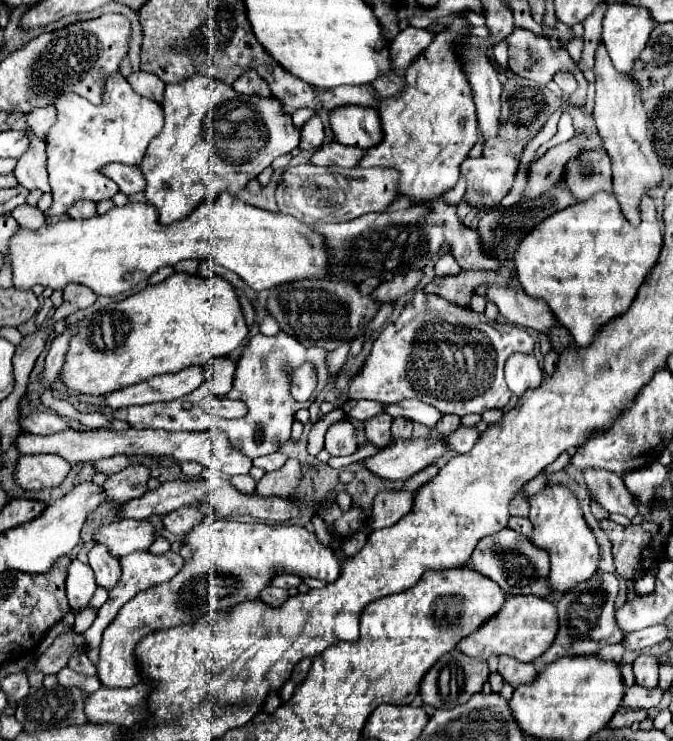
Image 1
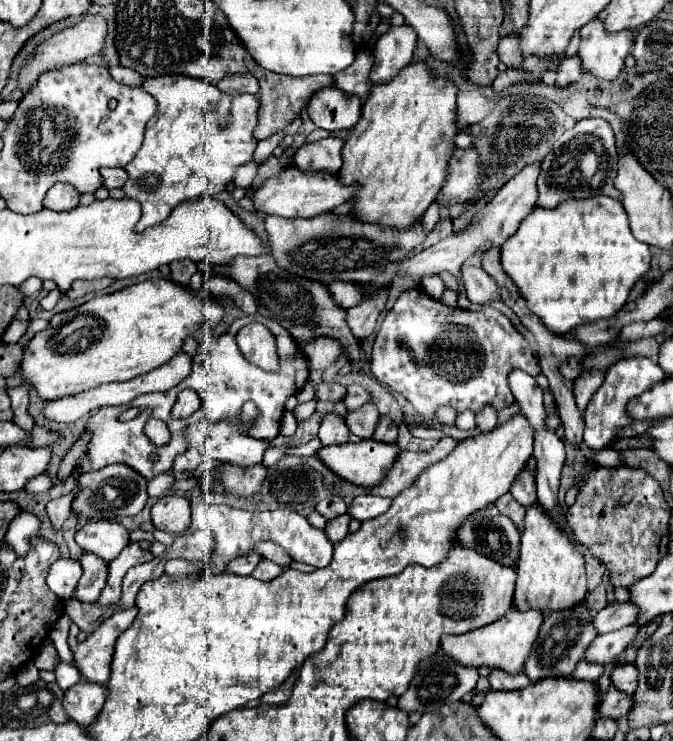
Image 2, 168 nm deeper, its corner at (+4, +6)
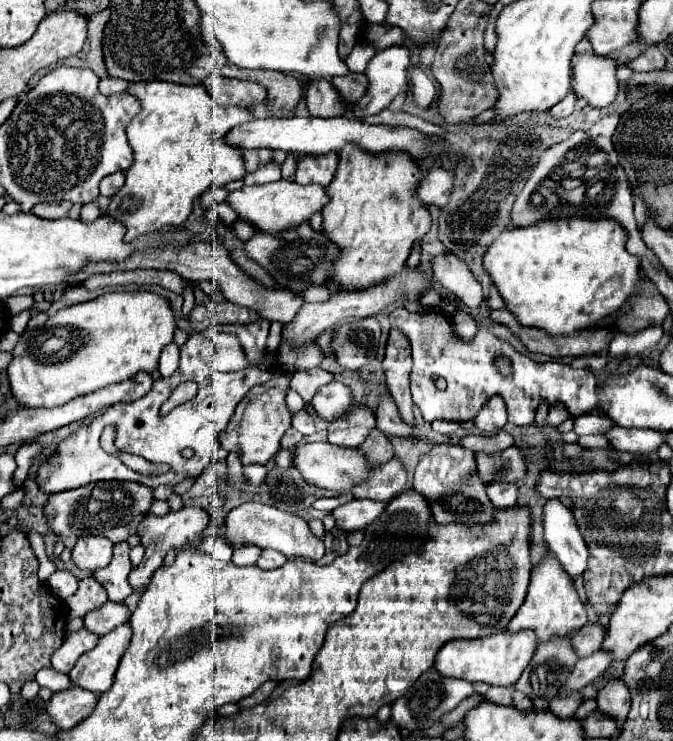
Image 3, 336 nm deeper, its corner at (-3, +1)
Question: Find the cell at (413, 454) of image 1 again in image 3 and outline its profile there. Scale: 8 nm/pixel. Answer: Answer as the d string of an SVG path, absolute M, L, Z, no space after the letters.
M310 442L310 444L302 444L294 450L294 466L302 472L302 476L320 488L326 490L336 490L340 494L344 492L352 492L354 486L362 484L370 472L374 470L368 460L366 454L362 454L362 450L358 448L342 448L342 446L332 446L330 442Z

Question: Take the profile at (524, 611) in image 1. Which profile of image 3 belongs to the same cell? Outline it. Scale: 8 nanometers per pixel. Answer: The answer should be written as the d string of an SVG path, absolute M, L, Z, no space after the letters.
M502 630L478 640L450 640L440 648L434 666L438 672L442 672L442 676L462 678L470 682L488 682L494 686L512 686L518 682L524 668L530 664L536 646L538 640L532 630Z

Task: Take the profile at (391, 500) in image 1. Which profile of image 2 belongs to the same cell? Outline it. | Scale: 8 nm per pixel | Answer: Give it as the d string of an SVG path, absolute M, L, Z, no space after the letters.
M359 495L353 499L351 507L347 507L347 513L357 521L367 521L385 513L389 505L391 505L391 499L375 497L375 495Z

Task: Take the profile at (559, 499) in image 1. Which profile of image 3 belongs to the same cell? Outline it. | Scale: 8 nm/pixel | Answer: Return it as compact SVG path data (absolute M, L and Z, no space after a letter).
M548 552L542 558L542 562L532 568L526 600L520 606L520 610L516 612L516 616L510 620L508 630L518 632L524 628L530 628L536 632L538 642L546 642L546 640L550 640L550 636L566 636L566 634L572 634L574 630L580 630L586 624L588 624L586 602L580 600L574 580L568 576L568 572L564 572L564 568L556 560L556 556L552 552Z

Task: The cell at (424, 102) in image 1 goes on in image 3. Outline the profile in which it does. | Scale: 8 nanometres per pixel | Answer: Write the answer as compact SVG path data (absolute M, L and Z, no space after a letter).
M346 144L340 150L336 176L326 188L330 192L330 204L326 204L326 210L322 210L324 234L342 246L342 256L338 258L338 264L334 264L334 284L338 282L338 286L348 290L368 288L370 284L388 280L390 276L404 270L412 246L430 230L430 210L418 198L418 186L424 176L426 166L418 164L418 160L406 152L390 150L382 154L370 154L358 148L358 144Z

